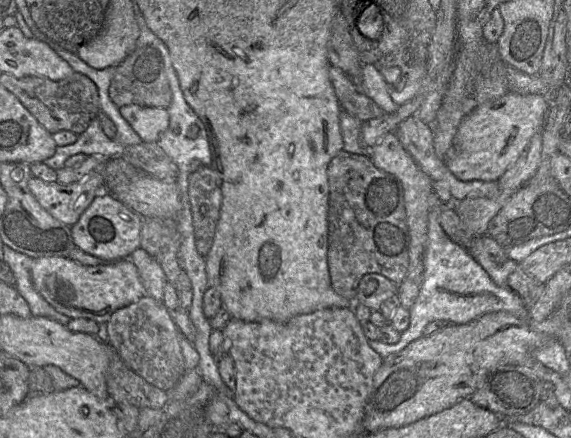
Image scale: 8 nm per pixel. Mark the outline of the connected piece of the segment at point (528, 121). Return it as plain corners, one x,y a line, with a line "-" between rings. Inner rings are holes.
514,92
479,105
461,121
445,154
445,165
462,181
498,180
515,164
533,135
543,131
549,109
550,104
542,95

